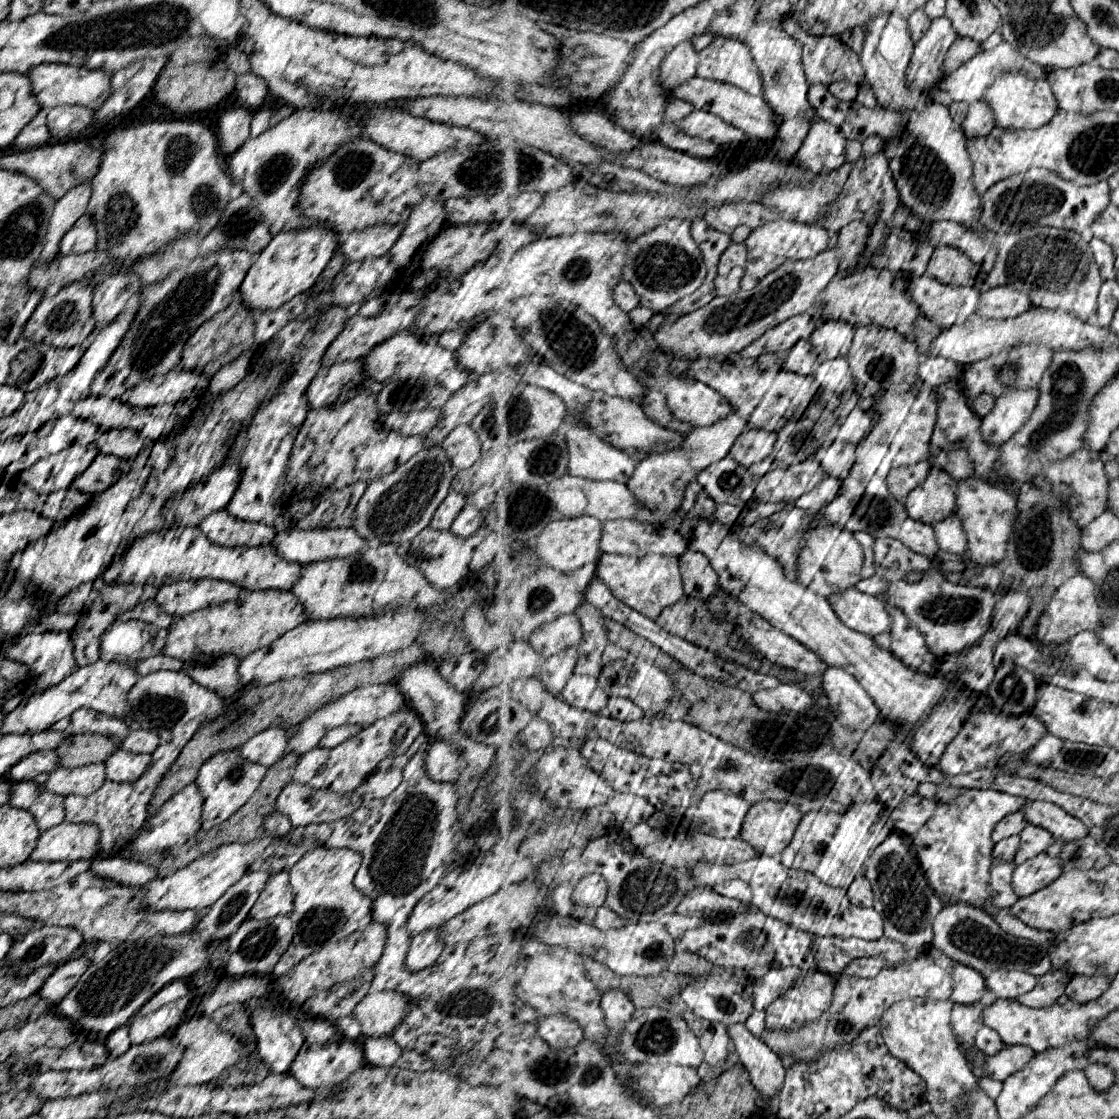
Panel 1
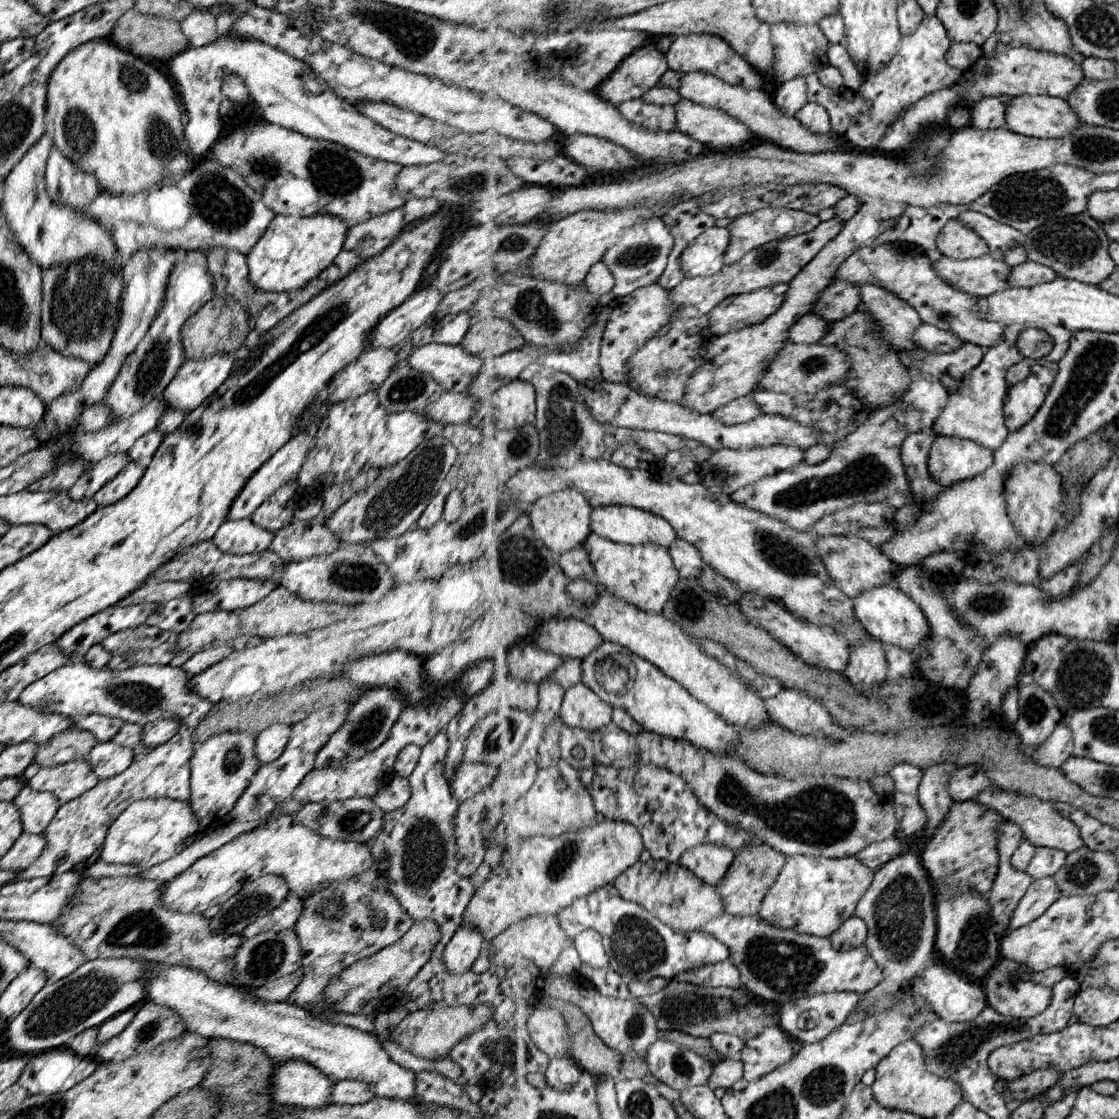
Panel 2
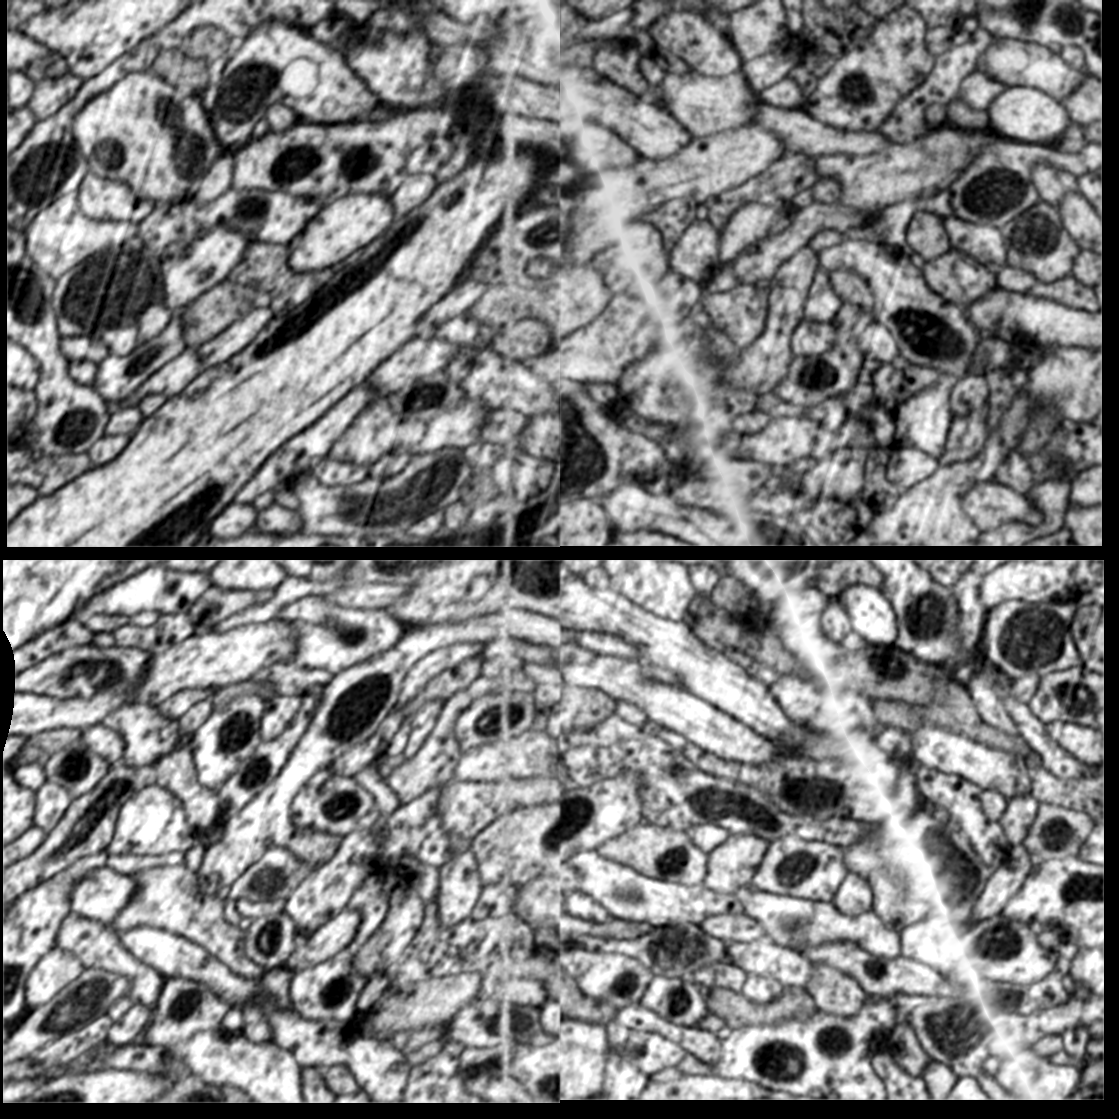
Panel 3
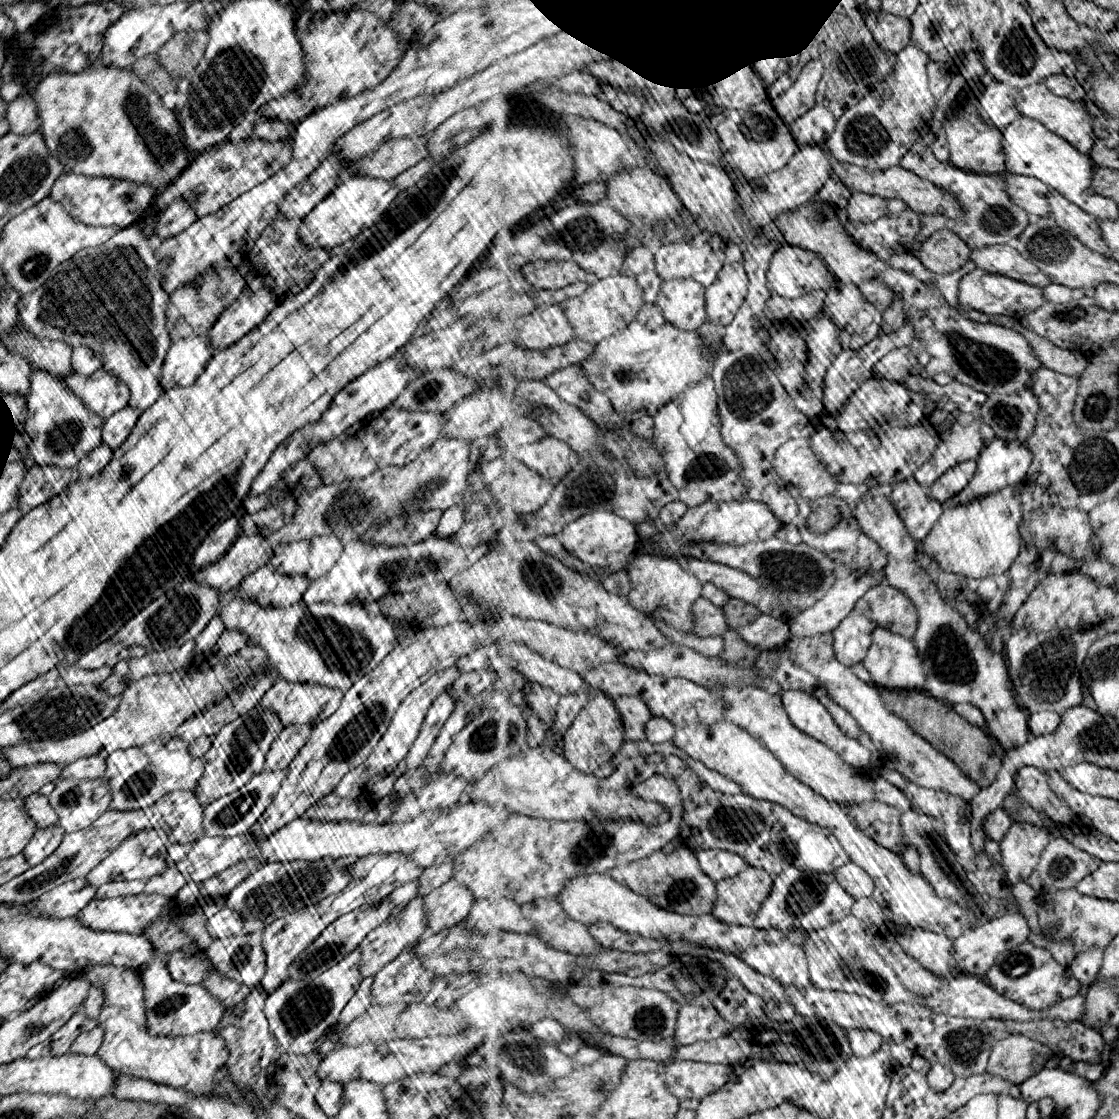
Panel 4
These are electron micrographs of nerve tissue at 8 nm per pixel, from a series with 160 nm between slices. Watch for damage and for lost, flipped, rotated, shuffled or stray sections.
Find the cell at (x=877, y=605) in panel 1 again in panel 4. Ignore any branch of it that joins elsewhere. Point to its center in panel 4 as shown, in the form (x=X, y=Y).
(x=894, y=663)

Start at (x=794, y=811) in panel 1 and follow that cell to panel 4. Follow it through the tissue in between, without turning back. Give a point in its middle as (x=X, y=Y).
(x=739, y=899)

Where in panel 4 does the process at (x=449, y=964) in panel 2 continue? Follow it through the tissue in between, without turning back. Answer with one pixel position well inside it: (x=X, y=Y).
(x=447, y=906)

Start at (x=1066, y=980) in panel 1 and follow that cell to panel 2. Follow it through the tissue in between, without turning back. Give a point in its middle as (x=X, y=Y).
(x=961, y=1051)

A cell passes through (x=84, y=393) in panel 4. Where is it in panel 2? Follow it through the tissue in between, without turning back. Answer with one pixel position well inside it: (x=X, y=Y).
(x=157, y=359)

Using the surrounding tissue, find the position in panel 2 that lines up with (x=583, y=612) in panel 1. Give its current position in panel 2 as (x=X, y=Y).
(x=572, y=604)

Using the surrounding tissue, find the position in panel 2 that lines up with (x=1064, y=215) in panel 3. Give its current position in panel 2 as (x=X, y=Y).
(x=1102, y=215)

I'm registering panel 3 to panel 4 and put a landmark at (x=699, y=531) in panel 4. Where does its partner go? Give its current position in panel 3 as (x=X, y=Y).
(x=682, y=513)

